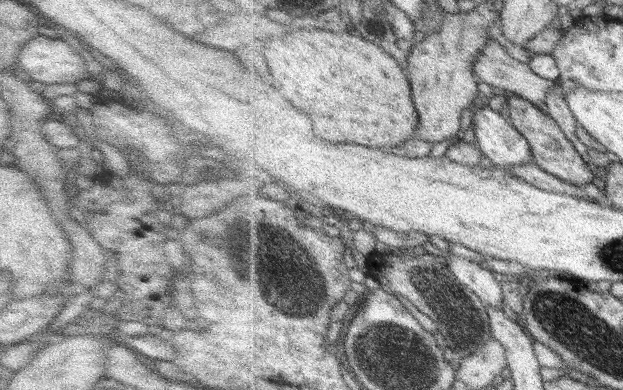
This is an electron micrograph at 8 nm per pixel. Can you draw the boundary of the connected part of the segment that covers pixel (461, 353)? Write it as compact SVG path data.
M382 253L370 256L370 274L382 283L386 292L402 294L420 311L434 321L436 316L442 322L442 330L447 345L454 350L459 359L466 359L478 353L484 344L493 338L491 316L488 305L468 286L459 282L449 267L447 258L426 253L424 255L404 256L399 253Z

